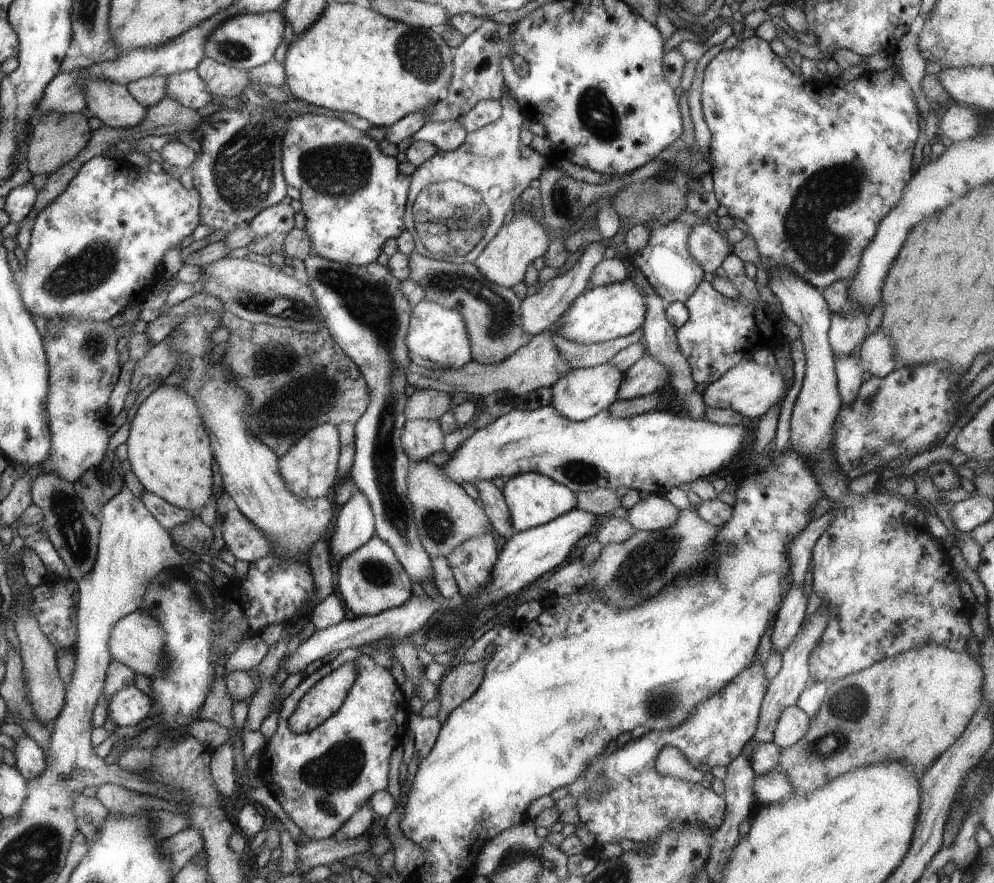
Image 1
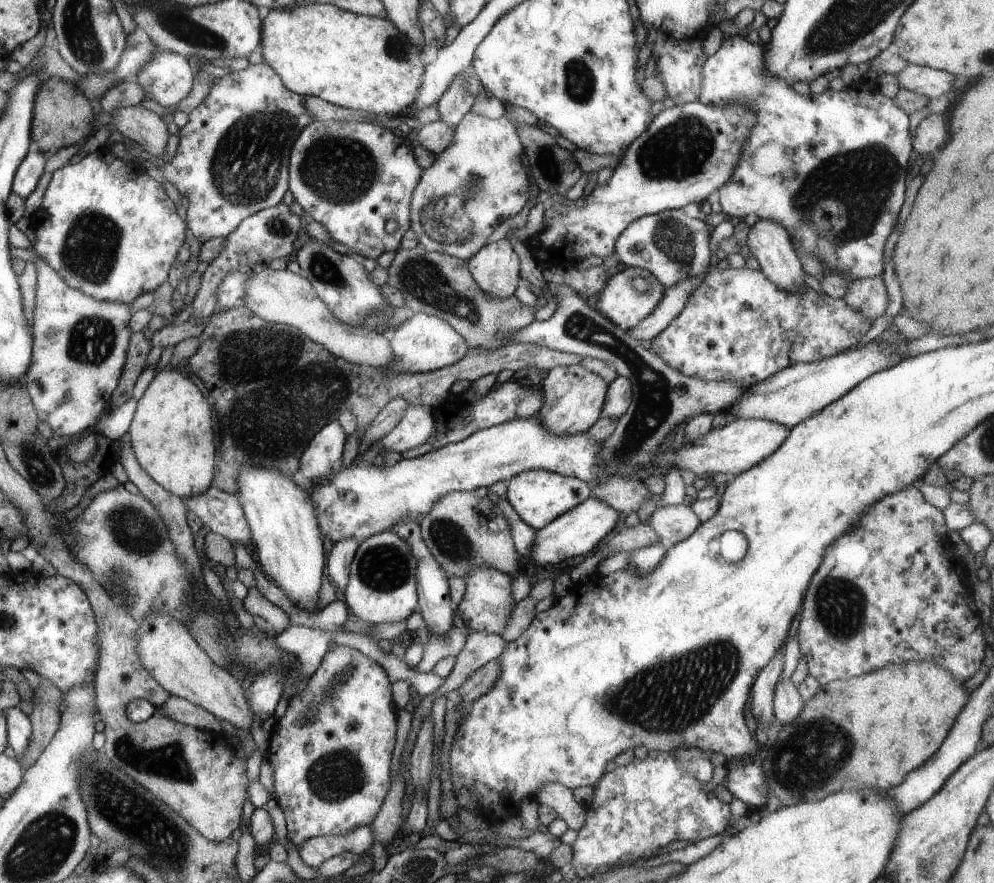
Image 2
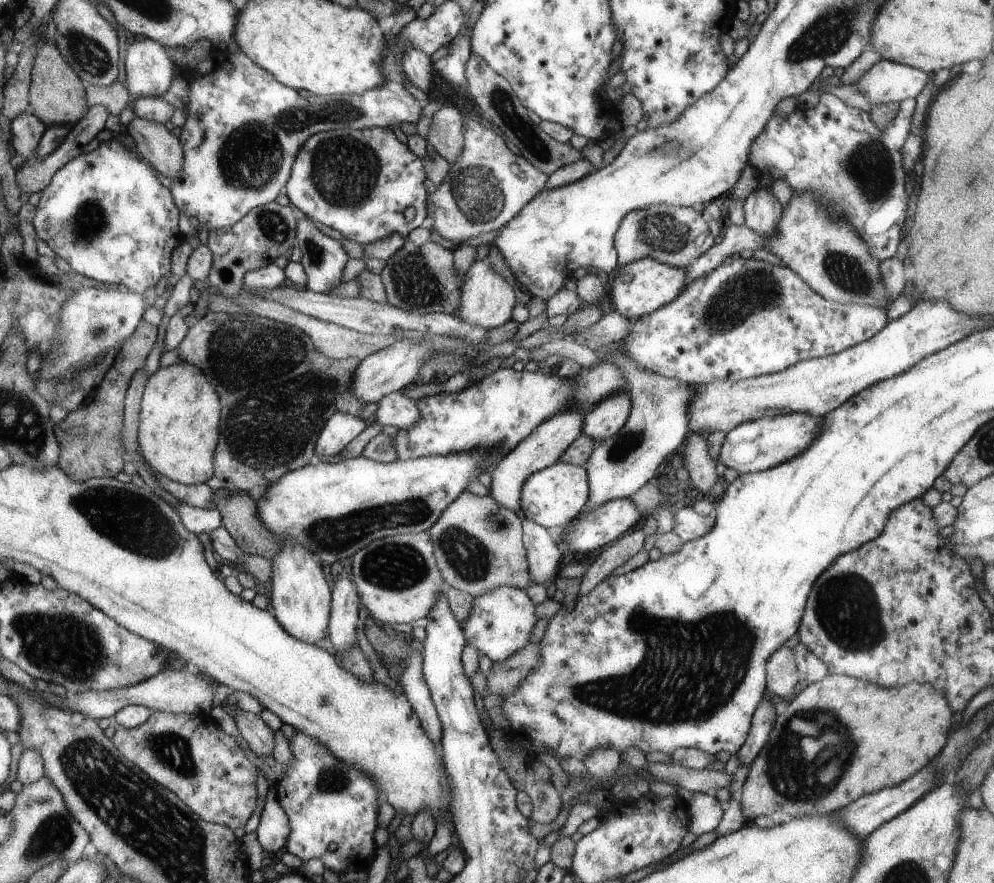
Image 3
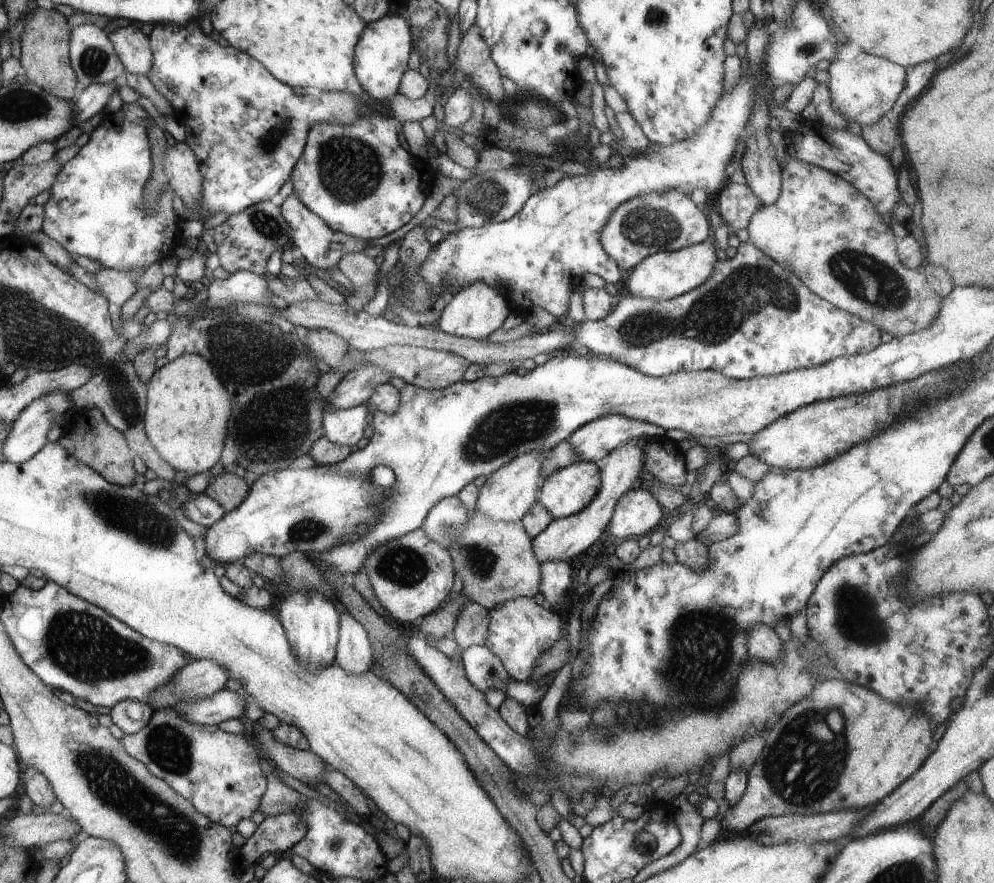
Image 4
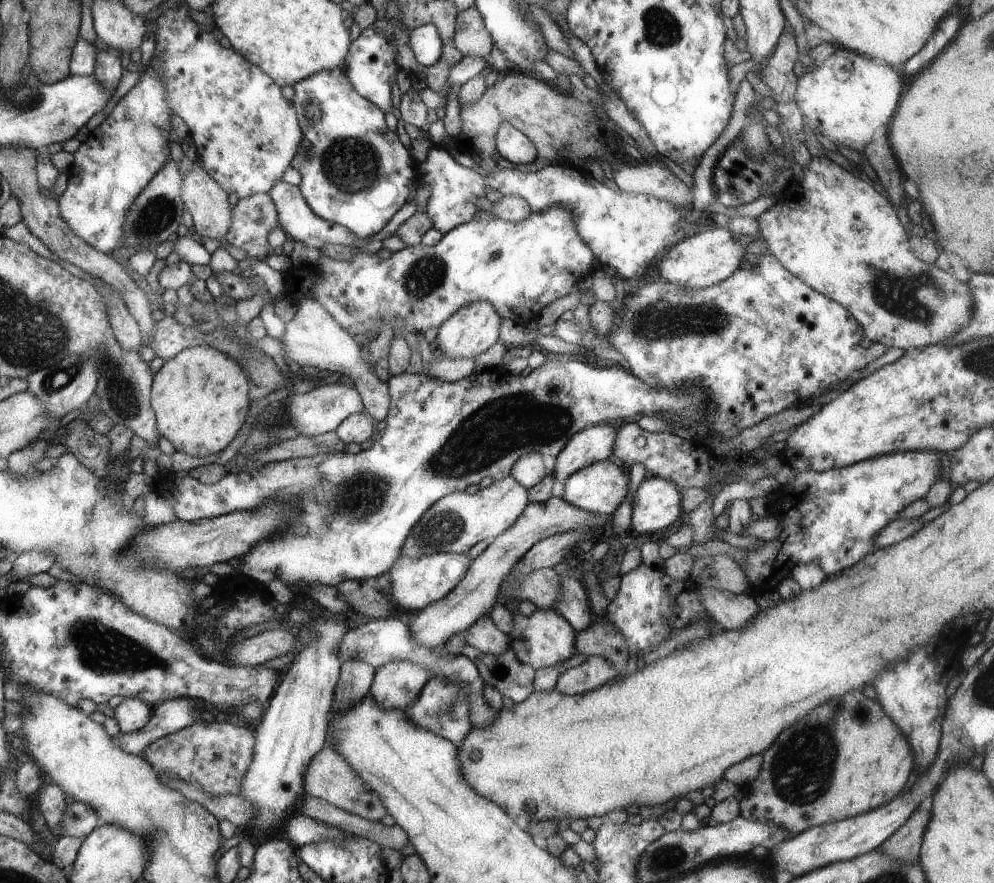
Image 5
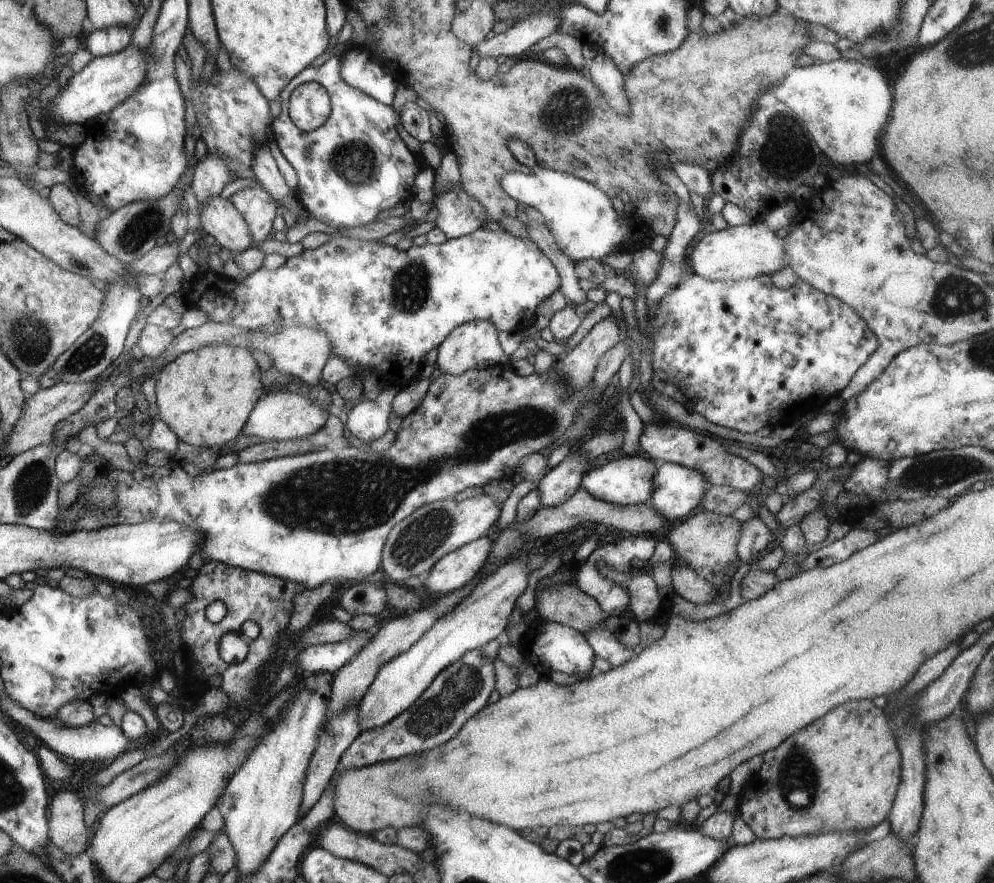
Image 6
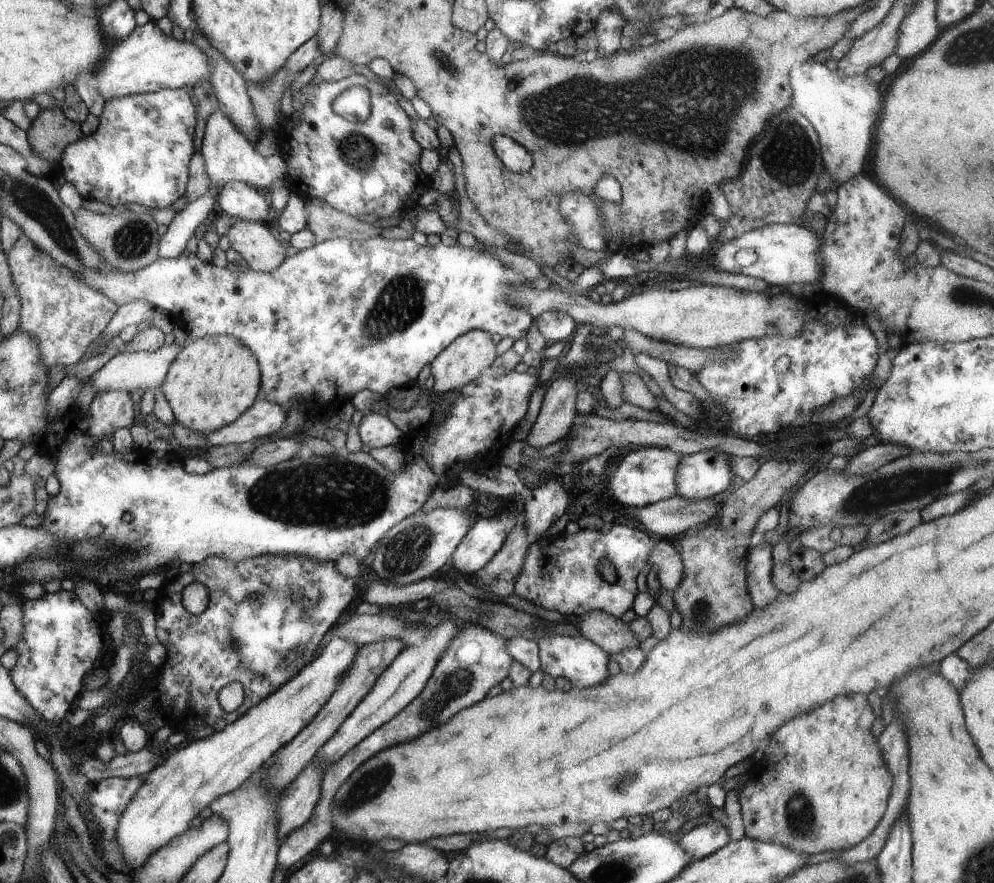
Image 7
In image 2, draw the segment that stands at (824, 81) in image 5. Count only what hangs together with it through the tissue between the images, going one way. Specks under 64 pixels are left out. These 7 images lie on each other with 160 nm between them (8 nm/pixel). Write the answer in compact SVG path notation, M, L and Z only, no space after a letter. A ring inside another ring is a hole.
M910 63L895 76L899 89L925 96L928 100L951 91L954 84L954 75L949 72Z

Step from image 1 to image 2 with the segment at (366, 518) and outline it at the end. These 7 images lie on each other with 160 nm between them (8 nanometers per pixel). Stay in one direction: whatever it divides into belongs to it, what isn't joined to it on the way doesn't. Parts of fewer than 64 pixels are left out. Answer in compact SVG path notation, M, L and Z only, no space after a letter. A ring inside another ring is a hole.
M350 537L330 545L327 562L328 576L338 597L342 598L343 601L344 592L349 583L351 562L354 560L354 555L360 543L360 539Z

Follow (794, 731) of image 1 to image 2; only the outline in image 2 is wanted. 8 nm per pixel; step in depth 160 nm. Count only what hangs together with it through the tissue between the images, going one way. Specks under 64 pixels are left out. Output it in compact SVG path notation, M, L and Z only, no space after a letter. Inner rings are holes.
M783 678L776 683L773 707L778 724L787 725L792 722L802 712L804 703L798 688L790 678Z

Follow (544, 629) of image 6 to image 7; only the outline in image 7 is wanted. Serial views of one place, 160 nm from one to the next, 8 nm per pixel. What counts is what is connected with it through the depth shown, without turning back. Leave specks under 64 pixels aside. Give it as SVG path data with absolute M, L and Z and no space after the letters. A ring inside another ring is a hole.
M548 633L538 642L541 670L554 679L566 678L574 687L585 689L604 684L610 677L608 662L609 654L584 637L567 637L556 633Z

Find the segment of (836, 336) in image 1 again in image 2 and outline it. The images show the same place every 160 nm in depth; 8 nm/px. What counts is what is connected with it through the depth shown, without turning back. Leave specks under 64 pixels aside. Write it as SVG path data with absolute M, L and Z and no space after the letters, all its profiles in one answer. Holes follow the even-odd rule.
M881 275L854 280L843 299L872 322L885 314L889 303L889 296Z

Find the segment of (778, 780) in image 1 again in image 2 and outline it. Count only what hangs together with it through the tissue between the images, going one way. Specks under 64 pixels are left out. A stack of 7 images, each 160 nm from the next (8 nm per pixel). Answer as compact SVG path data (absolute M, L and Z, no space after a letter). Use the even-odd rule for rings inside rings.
M749 763L732 767L721 785L747 805L752 804L761 811L766 806L767 780L760 765Z

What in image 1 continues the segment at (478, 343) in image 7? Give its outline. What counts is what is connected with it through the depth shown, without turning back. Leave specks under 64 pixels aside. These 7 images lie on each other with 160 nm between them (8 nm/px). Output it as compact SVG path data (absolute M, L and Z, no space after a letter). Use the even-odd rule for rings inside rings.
M521 210L508 224L499 229L499 235L484 248L479 258L473 263L490 282L503 288L512 289L518 282L524 280L528 266L541 257L551 247L551 240L540 221L531 216L531 213Z

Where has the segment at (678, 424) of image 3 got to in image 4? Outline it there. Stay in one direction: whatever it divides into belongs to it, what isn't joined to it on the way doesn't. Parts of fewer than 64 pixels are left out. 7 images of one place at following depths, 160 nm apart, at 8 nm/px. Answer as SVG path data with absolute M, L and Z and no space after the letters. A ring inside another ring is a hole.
M632 438L630 441L623 442L596 462L600 467L601 485L593 501L576 514L552 520L536 538L533 538L535 557L540 563L570 560L582 552L587 552L590 546L603 536L620 497L639 483L638 478L640 472L643 471L644 460L644 451L641 449L642 441L644 440Z

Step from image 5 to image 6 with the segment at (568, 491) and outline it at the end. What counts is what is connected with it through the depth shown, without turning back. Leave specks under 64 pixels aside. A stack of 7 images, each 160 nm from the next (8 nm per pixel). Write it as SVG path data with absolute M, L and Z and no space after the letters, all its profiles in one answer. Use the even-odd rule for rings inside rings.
M622 456L600 468L590 470L581 480L580 488L598 500L619 506L634 506L646 503L654 492L654 474L658 464L642 456Z

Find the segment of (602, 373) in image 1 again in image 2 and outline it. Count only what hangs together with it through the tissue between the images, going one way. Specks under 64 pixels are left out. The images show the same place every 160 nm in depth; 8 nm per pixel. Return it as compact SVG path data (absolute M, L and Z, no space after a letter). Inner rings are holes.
M578 365L561 366L550 370L544 380L537 380L545 390L545 402L537 418L543 427L556 435L586 433L601 417L607 393L607 381Z

